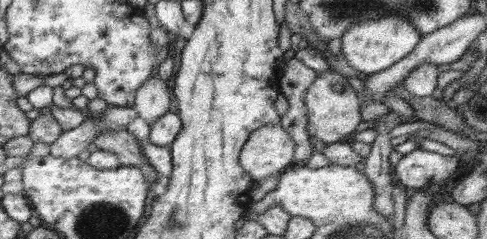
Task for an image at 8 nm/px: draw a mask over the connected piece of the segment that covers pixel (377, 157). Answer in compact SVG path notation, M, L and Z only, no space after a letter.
M393 110L379 116L368 126L376 132L375 139L370 144L369 154L363 159L363 175L373 185L373 209L384 218L391 221L393 215L393 200L391 196L391 168L387 156L392 150L387 134L390 128L405 121Z

